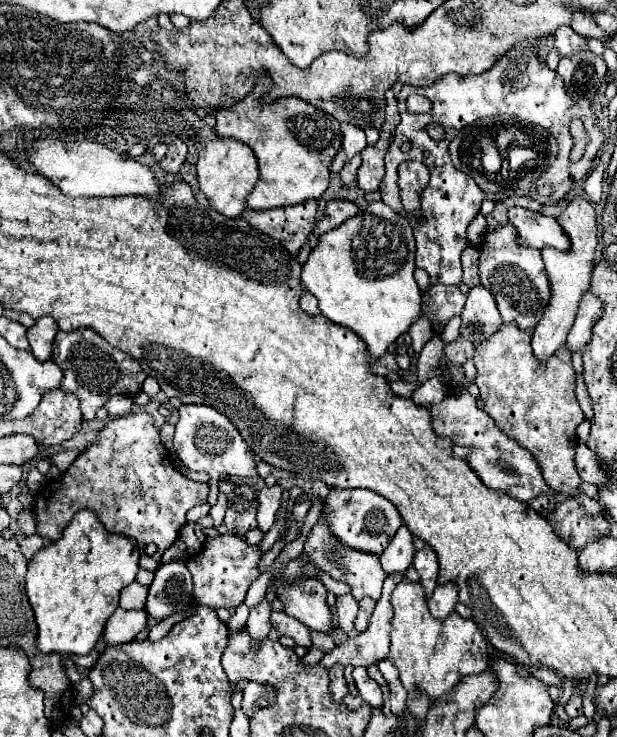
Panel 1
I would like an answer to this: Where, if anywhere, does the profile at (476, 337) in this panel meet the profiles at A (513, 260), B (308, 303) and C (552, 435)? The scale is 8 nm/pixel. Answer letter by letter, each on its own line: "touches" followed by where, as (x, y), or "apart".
A: touches (495, 302)
B: apart
C: touches (490, 337)

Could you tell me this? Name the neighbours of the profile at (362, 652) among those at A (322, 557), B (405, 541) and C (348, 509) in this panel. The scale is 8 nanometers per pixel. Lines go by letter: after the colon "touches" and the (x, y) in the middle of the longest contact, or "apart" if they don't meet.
A: touches (381, 588)
B: touches (394, 572)
C: apart

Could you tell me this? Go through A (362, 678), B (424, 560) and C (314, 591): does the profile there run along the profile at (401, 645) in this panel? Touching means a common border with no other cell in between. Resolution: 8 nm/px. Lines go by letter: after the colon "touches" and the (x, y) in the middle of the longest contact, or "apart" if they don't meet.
A: apart
B: touches (423, 590)
C: apart

